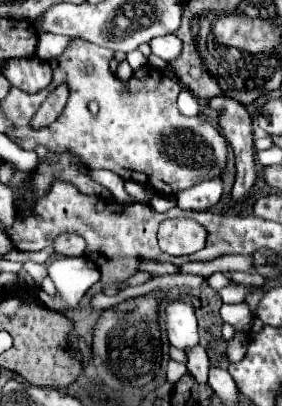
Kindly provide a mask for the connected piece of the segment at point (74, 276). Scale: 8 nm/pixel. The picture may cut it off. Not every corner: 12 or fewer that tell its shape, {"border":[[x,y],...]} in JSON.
{"border":[[60,257],[48,265],[58,297],[38,301],[60,313],[76,309],[100,279],[86,257]]}

